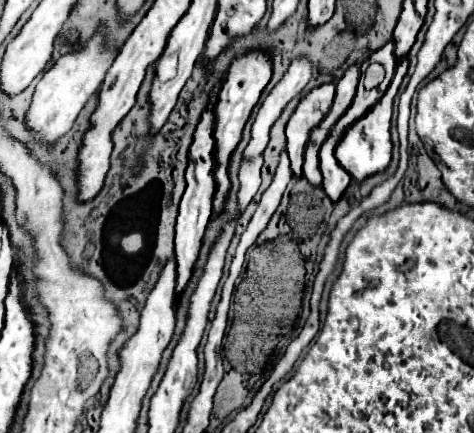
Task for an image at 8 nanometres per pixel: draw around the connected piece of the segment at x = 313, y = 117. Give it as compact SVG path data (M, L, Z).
M334 83L322 85L312 89L292 113L286 125L286 139L288 139L288 155L292 163L294 177L302 177L302 161L304 161L304 147L310 139L310 131L322 123L334 103Z

